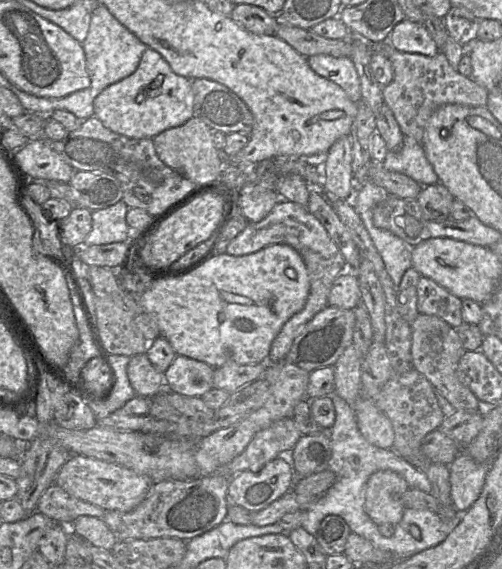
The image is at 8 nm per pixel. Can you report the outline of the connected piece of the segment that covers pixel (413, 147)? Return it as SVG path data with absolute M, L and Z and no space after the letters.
M404 135L402 149L398 152L388 151L381 165L388 171L412 178L422 187L439 182L437 174L426 158L423 147L411 136Z

